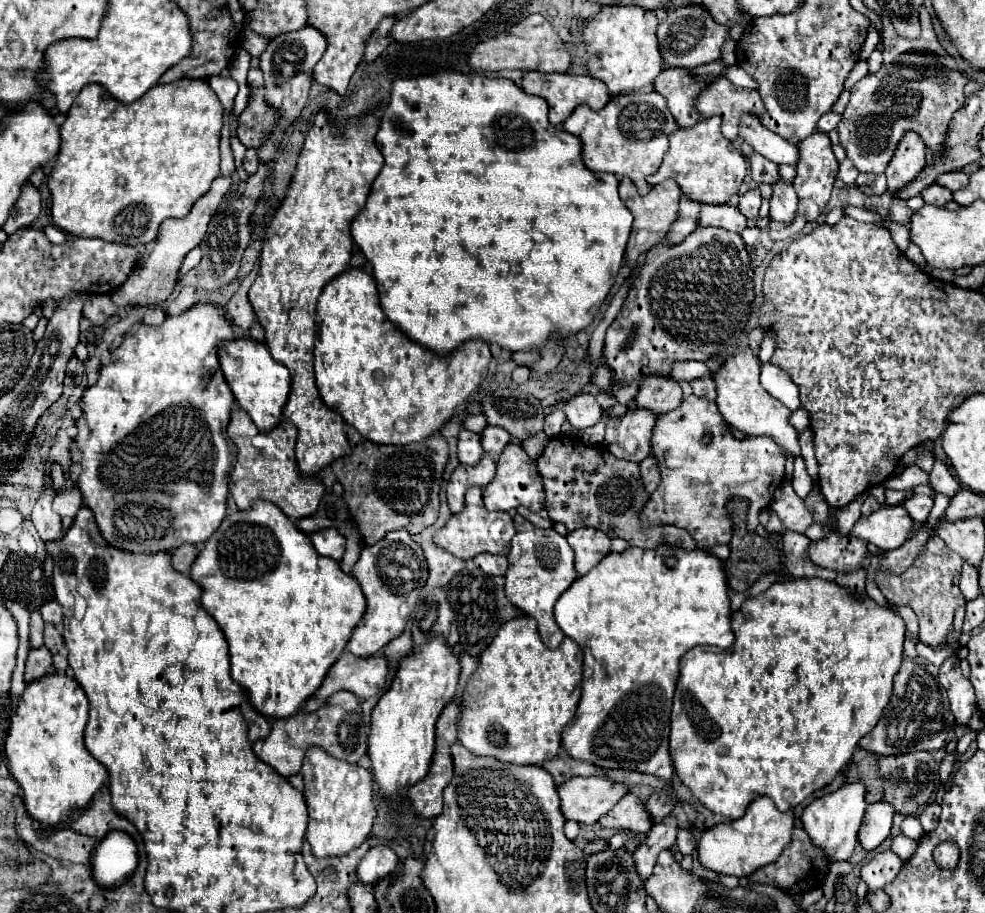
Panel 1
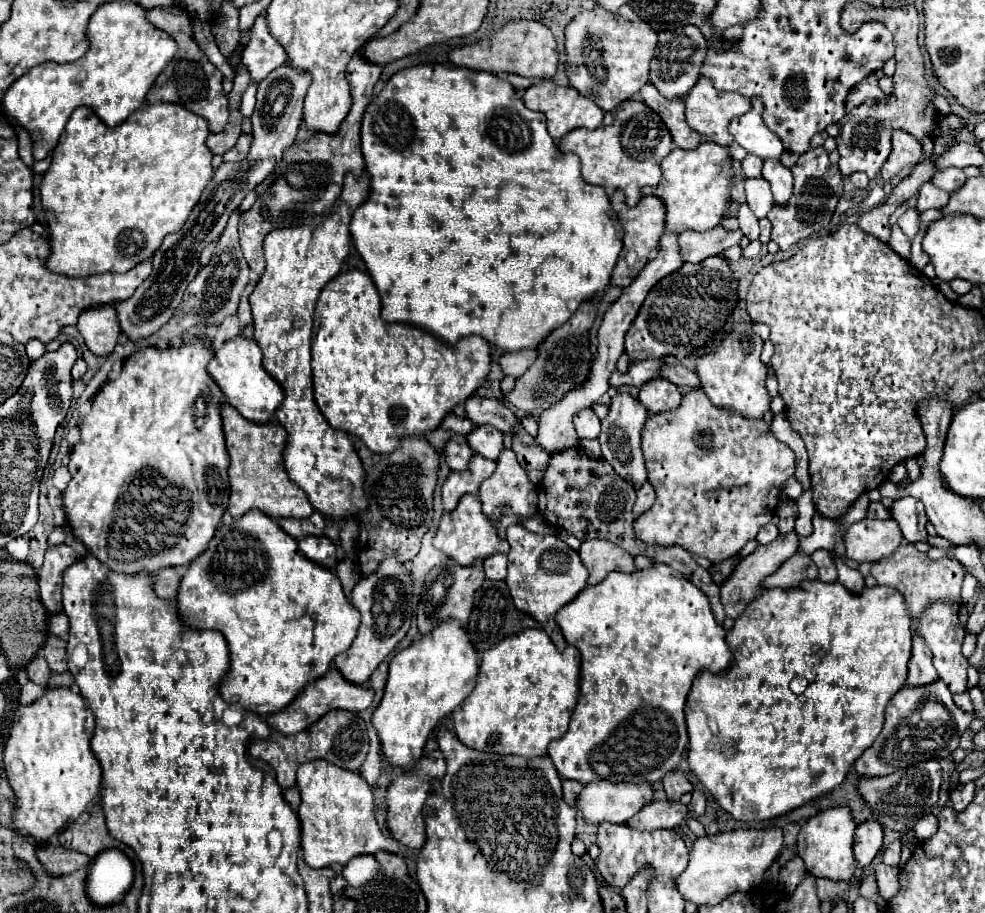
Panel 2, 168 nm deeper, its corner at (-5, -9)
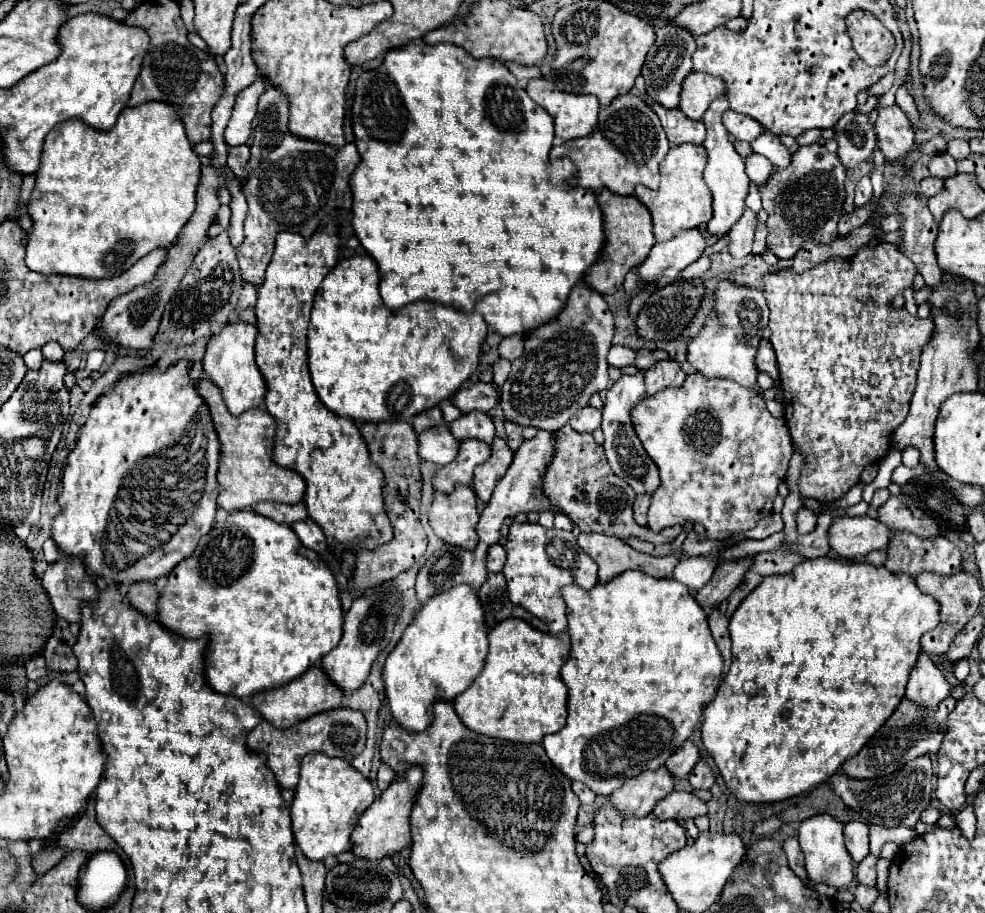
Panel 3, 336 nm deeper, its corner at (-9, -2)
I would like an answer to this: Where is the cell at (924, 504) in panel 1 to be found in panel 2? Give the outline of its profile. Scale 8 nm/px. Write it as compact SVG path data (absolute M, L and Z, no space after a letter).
M900 498L892 504L890 508L890 518L898 522L902 536L910 542L916 544L920 540L926 540L926 518L924 518L924 506L920 506L914 498Z

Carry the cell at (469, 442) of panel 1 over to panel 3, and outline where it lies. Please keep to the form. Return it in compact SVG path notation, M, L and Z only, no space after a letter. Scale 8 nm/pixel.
M438 425L432 427L430 431L420 433L418 441L420 441L420 457L436 465L448 465L450 461L456 459L460 451L460 441L454 439L448 425Z

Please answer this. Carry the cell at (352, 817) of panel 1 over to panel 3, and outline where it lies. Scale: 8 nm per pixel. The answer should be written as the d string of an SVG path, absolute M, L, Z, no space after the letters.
M308 753L302 759L300 781L296 785L294 803L290 809L292 831L302 853L312 861L322 861L328 855L340 855L352 849L352 831L360 815L374 803L372 783L350 763L330 759L324 753Z

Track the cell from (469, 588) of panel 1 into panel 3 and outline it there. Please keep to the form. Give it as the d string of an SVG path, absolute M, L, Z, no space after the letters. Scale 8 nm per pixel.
M488 573L488 581L480 587L478 591L478 599L482 603L484 609L484 617L486 617L486 625L488 631L498 625L504 619L524 619L526 623L530 623L532 627L540 629L540 631L548 631L546 623L538 617L534 617L530 611L526 611L520 605L514 605L508 599L508 589L506 589L506 579L502 573Z

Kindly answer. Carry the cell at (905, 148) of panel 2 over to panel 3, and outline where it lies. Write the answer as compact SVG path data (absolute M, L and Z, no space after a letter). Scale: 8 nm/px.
M898 105L880 111L876 119L876 133L878 147L888 161L902 159L914 149L914 129Z

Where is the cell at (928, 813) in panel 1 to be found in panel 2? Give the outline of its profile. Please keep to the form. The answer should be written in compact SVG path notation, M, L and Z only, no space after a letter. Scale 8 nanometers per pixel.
M926 814L926 816L920 818L918 824L914 826L914 832L916 832L916 838L918 838L918 840L930 838L932 834L936 834L936 830L938 830L938 820L936 820L934 814Z

